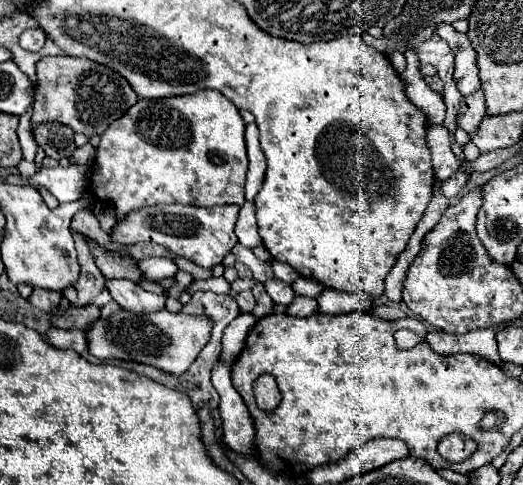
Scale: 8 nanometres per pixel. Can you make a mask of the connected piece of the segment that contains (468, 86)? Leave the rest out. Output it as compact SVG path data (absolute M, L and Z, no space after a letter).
M439 23L435 27L435 33L439 37L443 37L449 43L449 47L453 49L453 53L455 53L455 73L453 73L453 79L455 79L455 85L457 85L459 93L463 97L467 97L467 95L479 91L481 83L477 79L477 65L475 65L473 49L469 47L469 39L465 39L463 33L457 33L447 23Z

